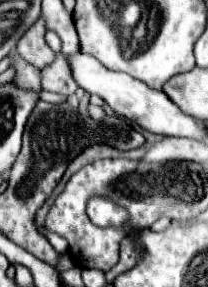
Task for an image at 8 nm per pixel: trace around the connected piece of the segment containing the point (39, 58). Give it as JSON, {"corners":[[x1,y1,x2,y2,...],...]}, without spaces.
{"corners":[[39,17,17,43,17,53,37,69,47,67,55,57,51,47,45,43,45,31,47,31,45,19]]}

